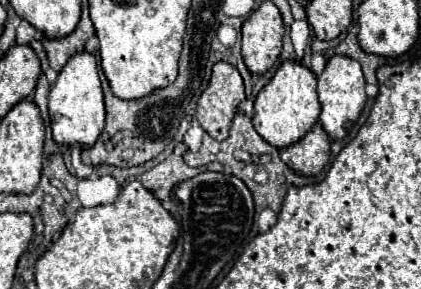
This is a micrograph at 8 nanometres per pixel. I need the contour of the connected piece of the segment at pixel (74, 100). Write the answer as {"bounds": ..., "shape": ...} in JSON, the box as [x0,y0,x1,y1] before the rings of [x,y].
{"bounds":[49,51,107,147],"shape":[[[79,51],[59,71],[59,77],[49,93],[49,115],[51,115],[53,139],[59,145],[79,143],[81,147],[91,147],[91,143],[95,143],[95,139],[101,135],[107,113],[105,113],[105,99],[95,53]]]}

